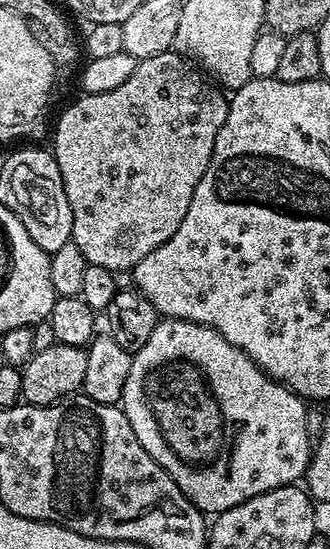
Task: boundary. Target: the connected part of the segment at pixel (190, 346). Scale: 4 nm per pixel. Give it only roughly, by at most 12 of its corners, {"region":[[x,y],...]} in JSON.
{"region":[[162,318],[119,406],[198,511],[296,484],[306,400]]}

